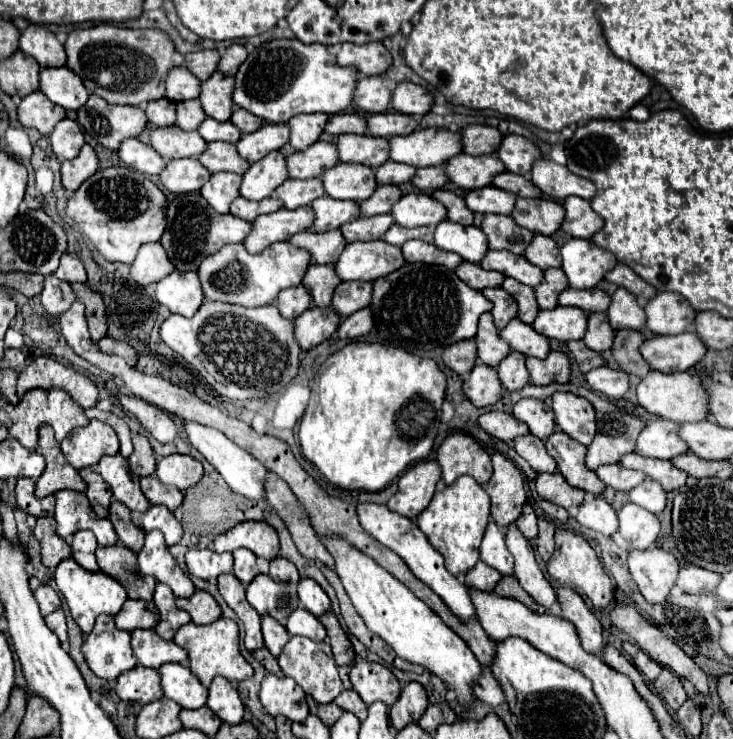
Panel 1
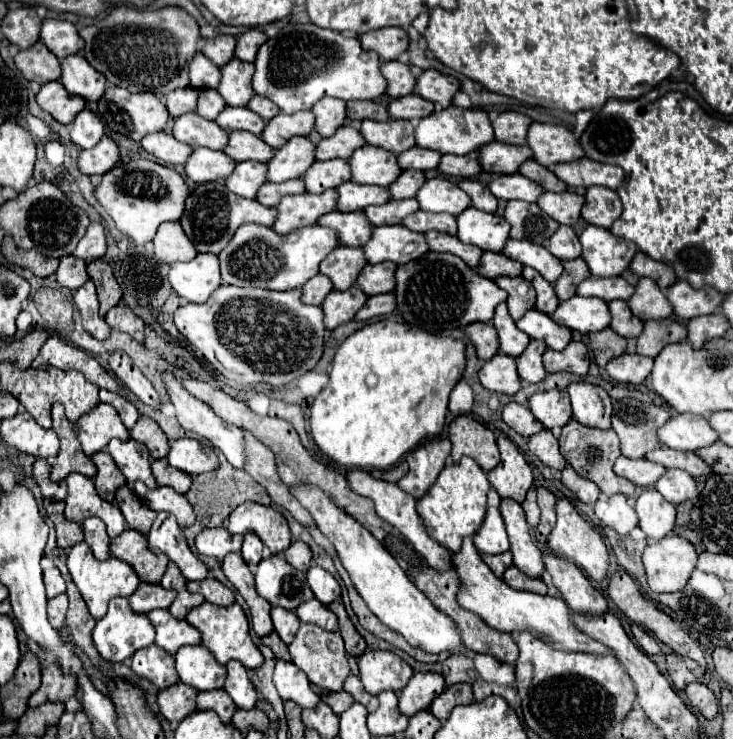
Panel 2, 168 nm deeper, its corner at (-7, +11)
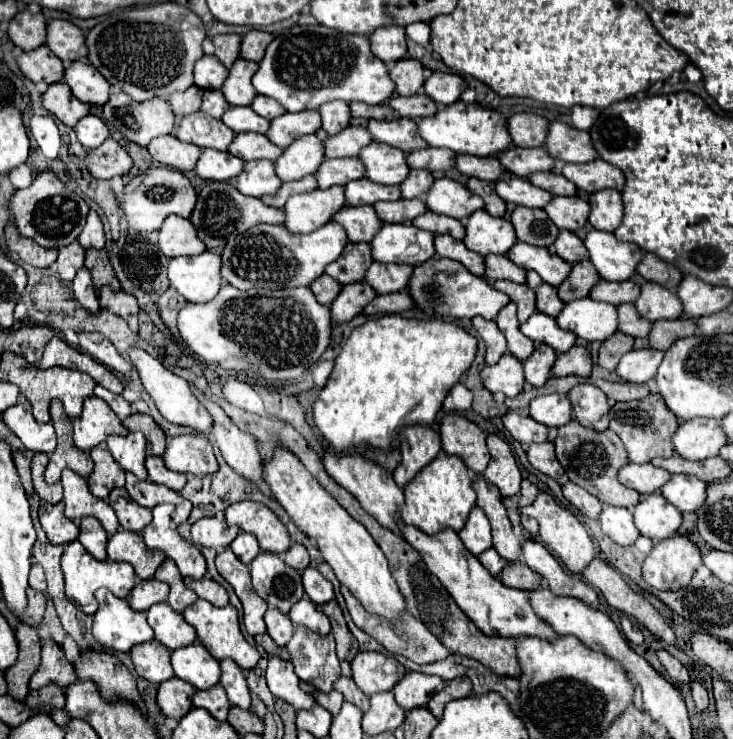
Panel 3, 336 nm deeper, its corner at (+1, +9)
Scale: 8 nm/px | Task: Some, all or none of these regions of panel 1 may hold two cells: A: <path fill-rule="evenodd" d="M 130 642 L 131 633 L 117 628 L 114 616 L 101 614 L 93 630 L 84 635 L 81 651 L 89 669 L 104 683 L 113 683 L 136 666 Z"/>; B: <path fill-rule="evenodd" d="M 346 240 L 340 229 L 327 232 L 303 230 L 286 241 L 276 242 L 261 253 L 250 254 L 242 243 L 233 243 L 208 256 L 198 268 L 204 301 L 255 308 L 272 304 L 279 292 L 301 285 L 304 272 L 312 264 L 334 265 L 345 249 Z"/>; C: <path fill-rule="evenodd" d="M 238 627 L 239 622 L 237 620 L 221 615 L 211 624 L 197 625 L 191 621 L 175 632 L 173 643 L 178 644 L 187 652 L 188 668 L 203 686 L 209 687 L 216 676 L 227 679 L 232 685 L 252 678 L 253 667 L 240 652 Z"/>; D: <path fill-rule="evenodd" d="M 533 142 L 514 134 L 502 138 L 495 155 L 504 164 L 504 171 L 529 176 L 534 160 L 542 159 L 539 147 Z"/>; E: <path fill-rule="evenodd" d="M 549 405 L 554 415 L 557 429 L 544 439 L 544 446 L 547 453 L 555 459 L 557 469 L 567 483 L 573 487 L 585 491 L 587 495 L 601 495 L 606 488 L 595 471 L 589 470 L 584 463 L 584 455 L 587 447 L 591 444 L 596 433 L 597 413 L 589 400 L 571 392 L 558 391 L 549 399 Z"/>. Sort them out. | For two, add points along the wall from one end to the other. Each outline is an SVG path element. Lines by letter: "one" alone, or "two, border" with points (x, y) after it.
A: one
B: two, border (286, 242), (305, 250), (310, 264)
C: one
D: one
E: two, border (557, 428), (571, 437), (585, 446)

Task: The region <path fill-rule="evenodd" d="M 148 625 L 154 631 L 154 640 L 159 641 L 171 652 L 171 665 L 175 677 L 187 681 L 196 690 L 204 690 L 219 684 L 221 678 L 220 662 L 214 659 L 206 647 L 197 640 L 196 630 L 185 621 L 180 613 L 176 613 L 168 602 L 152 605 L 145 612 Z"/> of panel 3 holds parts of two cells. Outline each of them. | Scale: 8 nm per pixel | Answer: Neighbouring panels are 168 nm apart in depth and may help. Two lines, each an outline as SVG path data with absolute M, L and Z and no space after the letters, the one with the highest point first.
M168 602L152 605L145 614L148 625L154 631L154 640L167 647L169 652L197 641L194 627L180 613L176 613Z
M199 640L171 651L171 665L175 677L187 681L196 690L208 689L220 682L220 662L210 655Z

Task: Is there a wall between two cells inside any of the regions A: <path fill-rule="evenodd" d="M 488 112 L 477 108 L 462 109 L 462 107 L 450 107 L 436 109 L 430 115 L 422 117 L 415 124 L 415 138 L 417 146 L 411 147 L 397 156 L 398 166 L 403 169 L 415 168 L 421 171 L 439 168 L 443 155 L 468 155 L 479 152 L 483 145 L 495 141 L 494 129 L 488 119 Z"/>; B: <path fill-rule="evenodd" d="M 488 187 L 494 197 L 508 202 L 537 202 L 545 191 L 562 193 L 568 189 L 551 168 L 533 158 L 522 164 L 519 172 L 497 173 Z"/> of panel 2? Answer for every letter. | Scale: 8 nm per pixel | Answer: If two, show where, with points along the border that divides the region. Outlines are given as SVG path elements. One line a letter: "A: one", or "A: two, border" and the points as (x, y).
A: two, border (417, 146), (432, 148), (443, 154)
B: two, border (519, 171), (523, 176), (537, 182), (545, 190)

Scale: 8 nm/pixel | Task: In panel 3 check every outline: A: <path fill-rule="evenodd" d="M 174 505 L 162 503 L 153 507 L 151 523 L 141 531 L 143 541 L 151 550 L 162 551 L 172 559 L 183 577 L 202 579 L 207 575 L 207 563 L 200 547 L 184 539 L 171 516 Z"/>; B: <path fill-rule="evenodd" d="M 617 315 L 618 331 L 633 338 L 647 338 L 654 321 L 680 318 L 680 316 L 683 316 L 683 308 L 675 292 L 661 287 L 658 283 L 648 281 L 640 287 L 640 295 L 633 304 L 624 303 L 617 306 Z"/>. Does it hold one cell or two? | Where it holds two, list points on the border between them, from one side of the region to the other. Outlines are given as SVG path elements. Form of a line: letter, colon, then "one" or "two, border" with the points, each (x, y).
A: one
B: two, border (633, 303), (634, 309), (641, 316), (652, 322)

